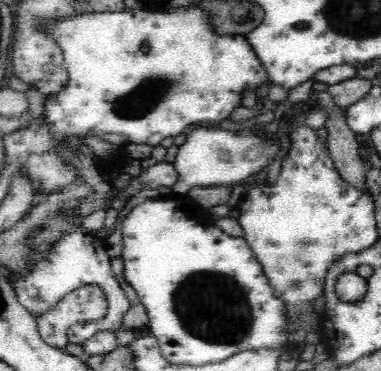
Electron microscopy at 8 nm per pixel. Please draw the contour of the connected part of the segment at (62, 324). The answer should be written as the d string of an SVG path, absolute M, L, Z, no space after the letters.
M87 285L65 295L43 312L33 313L39 334L51 347L65 349L68 331L80 328L82 323L101 319L107 311L107 301L98 285Z

